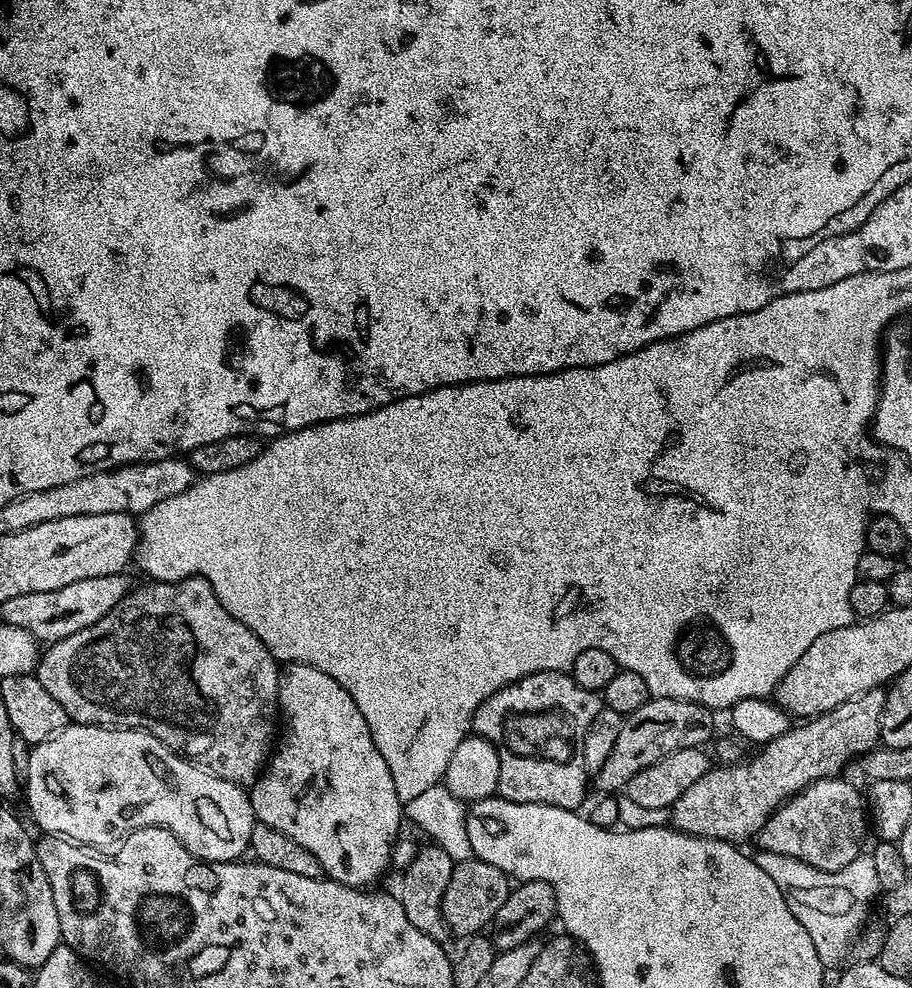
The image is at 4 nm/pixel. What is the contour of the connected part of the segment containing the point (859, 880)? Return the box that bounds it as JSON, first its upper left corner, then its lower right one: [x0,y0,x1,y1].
[754,850,882,969]

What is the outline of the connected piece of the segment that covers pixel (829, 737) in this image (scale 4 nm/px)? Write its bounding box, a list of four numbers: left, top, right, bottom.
[671,688,886,845]

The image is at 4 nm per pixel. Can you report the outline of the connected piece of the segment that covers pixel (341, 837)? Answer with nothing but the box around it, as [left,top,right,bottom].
[250,663,403,889]

